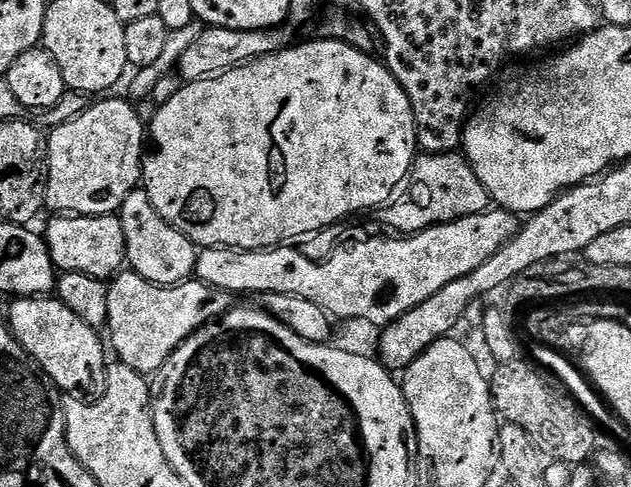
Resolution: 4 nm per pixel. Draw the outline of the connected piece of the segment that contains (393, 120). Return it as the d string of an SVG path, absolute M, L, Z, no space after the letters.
M316 38L306 44L294 43L279 52L272 52L258 60L241 64L230 72L211 76L208 80L186 83L166 105L158 107L151 125L151 144L157 149L150 151L143 160L143 190L151 198L151 206L175 230L201 248L275 248L286 242L308 238L324 228L340 225L348 216L365 212L368 208L380 209L394 199L395 193L409 178L413 162L419 155L417 146L417 119L411 110L411 102L376 55L360 52L341 40Z

